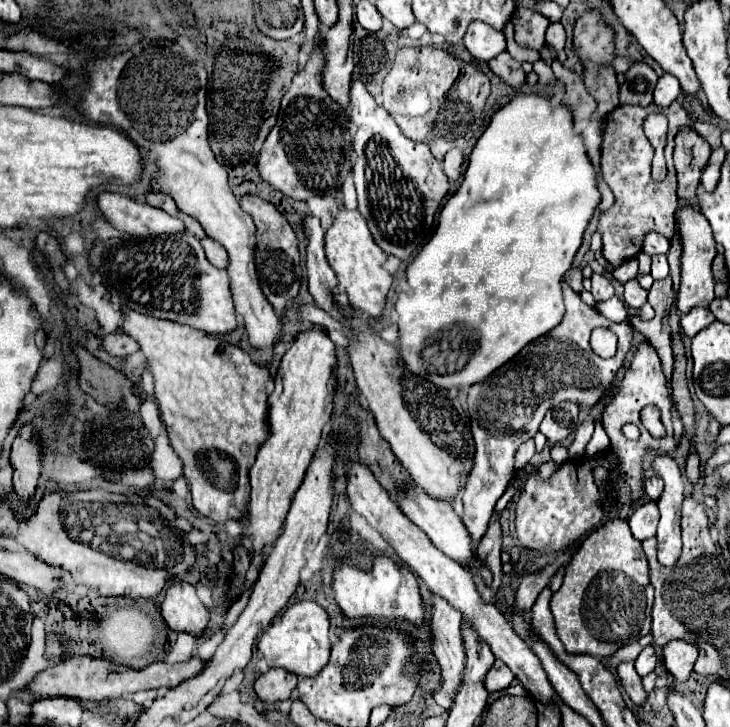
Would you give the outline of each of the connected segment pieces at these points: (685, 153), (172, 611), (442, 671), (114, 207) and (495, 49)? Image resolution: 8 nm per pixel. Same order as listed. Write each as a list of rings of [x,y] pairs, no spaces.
[[[679,128],[675,136],[675,168],[679,178],[679,206],[693,204],[695,206],[695,190],[701,178],[701,170],[707,164],[711,154],[709,142],[693,128]]]
[[[173,580],[169,584],[165,600],[161,602],[161,616],[171,630],[185,630],[193,636],[199,634],[209,620],[207,608],[195,596],[195,588],[181,580]]]
[[[431,594],[431,610],[429,610],[429,630],[433,636],[433,656],[439,664],[439,688],[433,692],[433,698],[443,706],[443,708],[451,708],[453,700],[455,700],[455,692],[459,690],[461,684],[461,674],[465,668],[465,650],[463,650],[463,640],[459,634],[459,624],[461,624],[461,616],[459,612],[455,612],[451,608],[451,604],[447,604],[447,600],[443,600],[443,596],[435,596]]]
[[[101,192],[97,196],[97,208],[105,216],[105,220],[129,234],[137,236],[149,236],[149,234],[161,234],[161,232],[183,232],[183,222],[169,216],[167,212],[139,204],[129,196],[113,194],[113,192]]]
[[[475,20],[467,28],[463,44],[473,58],[487,62],[505,50],[505,36],[501,30],[495,30],[493,26],[487,26],[485,22]]]

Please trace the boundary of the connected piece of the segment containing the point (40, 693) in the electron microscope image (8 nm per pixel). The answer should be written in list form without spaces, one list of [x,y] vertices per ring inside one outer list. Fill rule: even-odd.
[[[71,656],[67,660],[53,662],[43,672],[37,672],[33,680],[27,684],[27,690],[35,694],[37,698],[51,698],[51,696],[63,696],[63,698],[75,698],[75,700],[115,700],[115,698],[127,698],[133,696],[139,690],[151,690],[151,688],[173,688],[185,678],[195,676],[203,668],[201,660],[191,658],[189,662],[181,664],[165,664],[165,662],[153,662],[143,670],[131,670],[123,668],[121,664],[111,664],[103,658],[93,656]],[[47,692],[59,692],[59,694],[47,694]]]

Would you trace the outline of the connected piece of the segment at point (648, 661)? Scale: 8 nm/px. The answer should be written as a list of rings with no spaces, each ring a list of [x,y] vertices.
[[[645,646],[643,652],[639,654],[639,658],[635,660],[635,670],[637,670],[637,674],[643,678],[643,676],[647,676],[649,672],[653,672],[655,664],[657,664],[655,648],[653,648],[653,646]]]

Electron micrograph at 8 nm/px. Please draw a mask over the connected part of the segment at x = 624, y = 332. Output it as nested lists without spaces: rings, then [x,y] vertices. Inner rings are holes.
[[[563,282],[561,286],[565,300],[565,316],[561,324],[541,338],[529,342],[513,360],[495,370],[487,380],[471,386],[471,400],[467,400],[467,404],[471,434],[475,440],[475,456],[463,492],[461,520],[467,532],[471,532],[471,540],[475,540],[475,546],[479,546],[483,532],[487,532],[495,502],[507,490],[507,484],[513,476],[513,454],[519,444],[537,434],[545,412],[555,404],[571,400],[579,406],[585,404],[585,408],[593,408],[599,400],[603,400],[613,388],[613,380],[623,368],[625,356],[631,348],[633,330],[629,324],[607,320],[595,308],[587,306],[579,298],[579,294],[569,288],[567,282]],[[599,326],[611,328],[619,338],[617,354],[609,360],[597,356],[589,344],[591,332]]]

